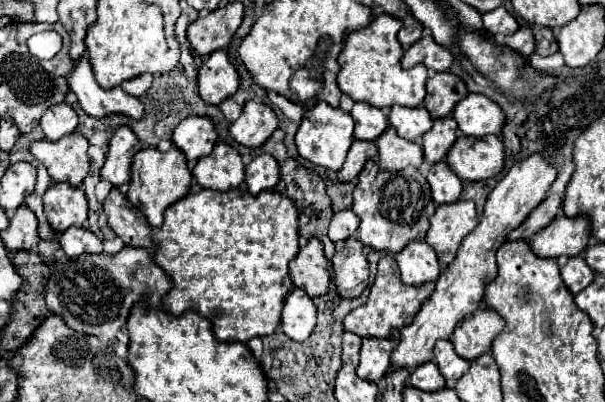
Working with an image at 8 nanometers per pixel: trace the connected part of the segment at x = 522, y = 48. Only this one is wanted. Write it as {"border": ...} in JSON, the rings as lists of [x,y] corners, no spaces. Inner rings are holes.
{"border":[[[519,28],[517,32],[509,34],[509,36],[501,36],[501,42],[507,44],[509,48],[521,52],[523,56],[529,56],[535,50],[535,40],[533,40],[533,32],[529,28]]]}

